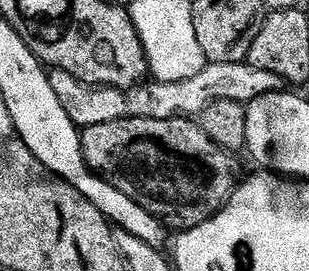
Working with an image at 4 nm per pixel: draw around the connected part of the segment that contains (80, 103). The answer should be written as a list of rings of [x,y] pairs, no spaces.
[[[228,61],[222,65],[206,64],[205,70],[187,81],[163,81],[160,83],[142,83],[135,89],[112,89],[106,85],[88,85],[75,75],[62,69],[54,69],[49,73],[51,87],[55,87],[55,95],[59,95],[59,103],[67,115],[82,130],[95,127],[95,123],[115,123],[119,119],[138,117],[139,119],[171,119],[172,117],[188,117],[200,115],[211,108],[217,101],[240,101],[248,103],[268,93],[276,93],[283,82],[279,75],[271,75],[271,71],[263,71],[248,63]]]

